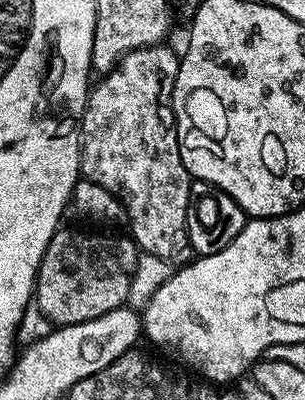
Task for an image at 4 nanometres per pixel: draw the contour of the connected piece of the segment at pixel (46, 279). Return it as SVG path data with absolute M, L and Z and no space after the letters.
M59 228L44 252L38 269L38 279L34 281L32 302L36 309L55 327L96 320L96 316L104 316L119 309L126 302L140 253L138 243L133 237L125 237L114 238L109 242L98 234L85 234L82 230Z

